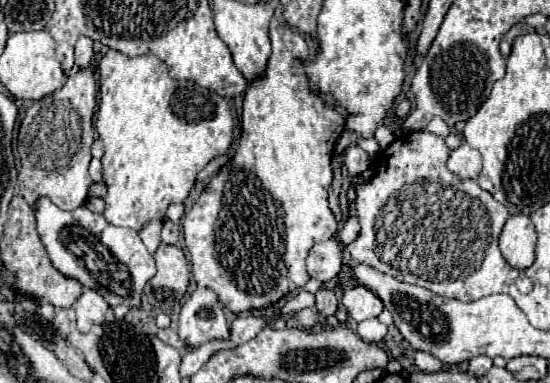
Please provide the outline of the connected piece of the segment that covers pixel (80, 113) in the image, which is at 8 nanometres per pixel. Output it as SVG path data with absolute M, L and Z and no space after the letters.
M85 69L85 71L77 71L75 75L71 75L67 79L67 83L55 91L49 97L43 97L41 101L35 101L33 107L27 109L21 127L19 127L19 155L23 161L23 167L19 171L19 193L23 195L23 199L33 207L33 203L45 195L49 197L57 207L65 209L65 211L73 211L77 207L81 207L87 199L87 189L93 183L87 167L91 161L91 143L93 143L93 113L97 107L97 83L93 77L93 69Z

